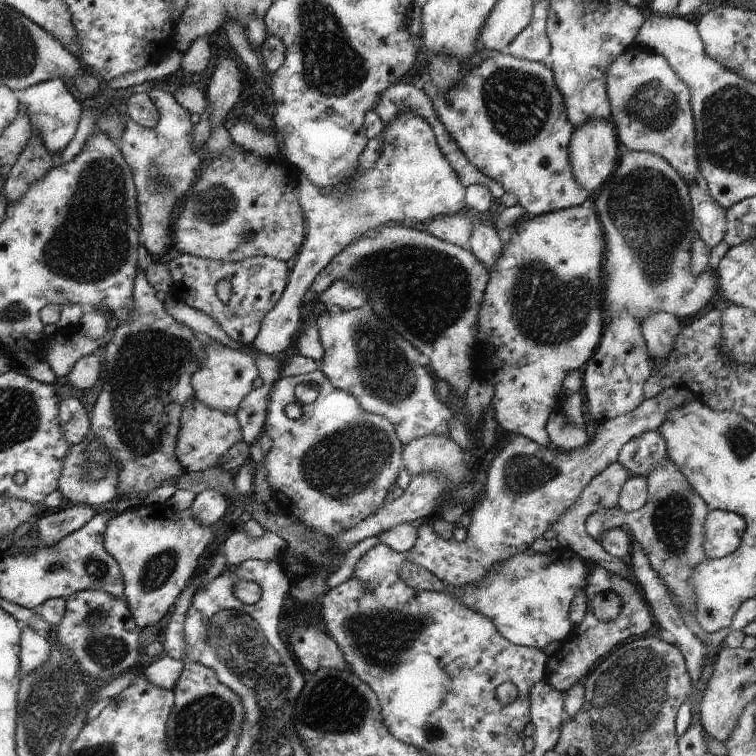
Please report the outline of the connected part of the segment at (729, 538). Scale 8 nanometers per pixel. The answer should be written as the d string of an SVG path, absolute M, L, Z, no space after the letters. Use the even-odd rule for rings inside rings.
M714 509L705 522L704 550L708 559L721 559L732 554L742 542L745 520L735 512Z

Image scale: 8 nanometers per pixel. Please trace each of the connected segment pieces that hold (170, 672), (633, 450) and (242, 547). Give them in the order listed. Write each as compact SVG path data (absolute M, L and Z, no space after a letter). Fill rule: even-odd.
M171 657L156 658L150 662L143 662L141 668L145 679L159 689L172 691L181 675L183 664Z
M658 431L631 438L621 449L617 462L634 477L647 476L669 456L666 441Z
M237 530L222 544L229 567L237 567L250 559L277 561L287 548L288 543L283 538L266 530L260 537L250 537L243 530Z

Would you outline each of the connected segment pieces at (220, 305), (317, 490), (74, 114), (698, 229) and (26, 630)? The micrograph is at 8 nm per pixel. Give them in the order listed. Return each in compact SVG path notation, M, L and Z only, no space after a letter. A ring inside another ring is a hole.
M172 253L164 262L164 266L170 271L173 278L171 293L176 298L182 299L188 306L210 315L214 322L221 326L221 329L234 342L250 348L256 336L258 336L262 319L272 310L283 295L287 285L287 267L284 261L272 257L250 257L243 261L213 261L206 257L197 257L190 253ZM226 282L230 286L228 294L231 299L228 302L220 301L218 296L218 284Z
M321 370L295 377L279 377L269 392L264 435L265 432L274 444L264 463L274 498L282 500L286 514L294 515L324 539L354 528L388 503L387 496L396 487L398 473L404 468L403 444L391 422L365 411L350 393L334 388ZM312 380L320 386L319 394L314 402L304 405L296 399L294 388L301 382ZM288 404L301 406L304 409L302 416L290 420L285 413Z
M61 78L48 79L37 82L21 91L13 91L14 96L18 99L19 104L25 109L25 113L31 118L31 122L45 121L46 127L37 125L36 130L40 131L39 136L42 139L45 149L50 154L59 154L68 146L68 143L74 134L76 127L80 122L80 114L83 110L82 104L78 103L66 84Z
M698 183L688 184L689 193L691 196L691 211L692 211L692 228L699 237L707 244L707 247L714 248L724 237L727 229L726 211L723 206L720 206L712 197L703 189L698 187Z
M21 624L20 648L22 671L29 673L48 660L51 644L37 630Z

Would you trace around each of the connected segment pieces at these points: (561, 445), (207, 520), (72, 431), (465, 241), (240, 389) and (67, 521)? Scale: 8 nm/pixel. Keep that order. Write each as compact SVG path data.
M558 408L550 413L546 430L550 446L561 451L581 449L589 441L586 430L567 421L567 416Z
M206 489L195 496L190 506L191 514L202 525L214 524L224 516L228 499L215 489Z
M67 397L59 406L59 423L65 439L72 445L82 443L90 431L89 417L79 399Z
M458 214L436 216L428 224L426 232L444 242L470 250L469 238L473 224L469 219Z
M201 337L200 342L205 347L207 358L192 376L195 398L210 408L235 415L242 399L253 389L252 382L257 377L256 363L249 354L221 345L208 337Z
M67 504L60 512L56 511L48 516L40 514L35 530L41 545L56 544L66 535L81 529L97 512L98 509L88 505Z

